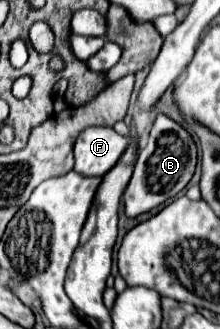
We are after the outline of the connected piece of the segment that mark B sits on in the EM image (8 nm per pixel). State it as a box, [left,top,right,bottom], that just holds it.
[124,113,196,217]

